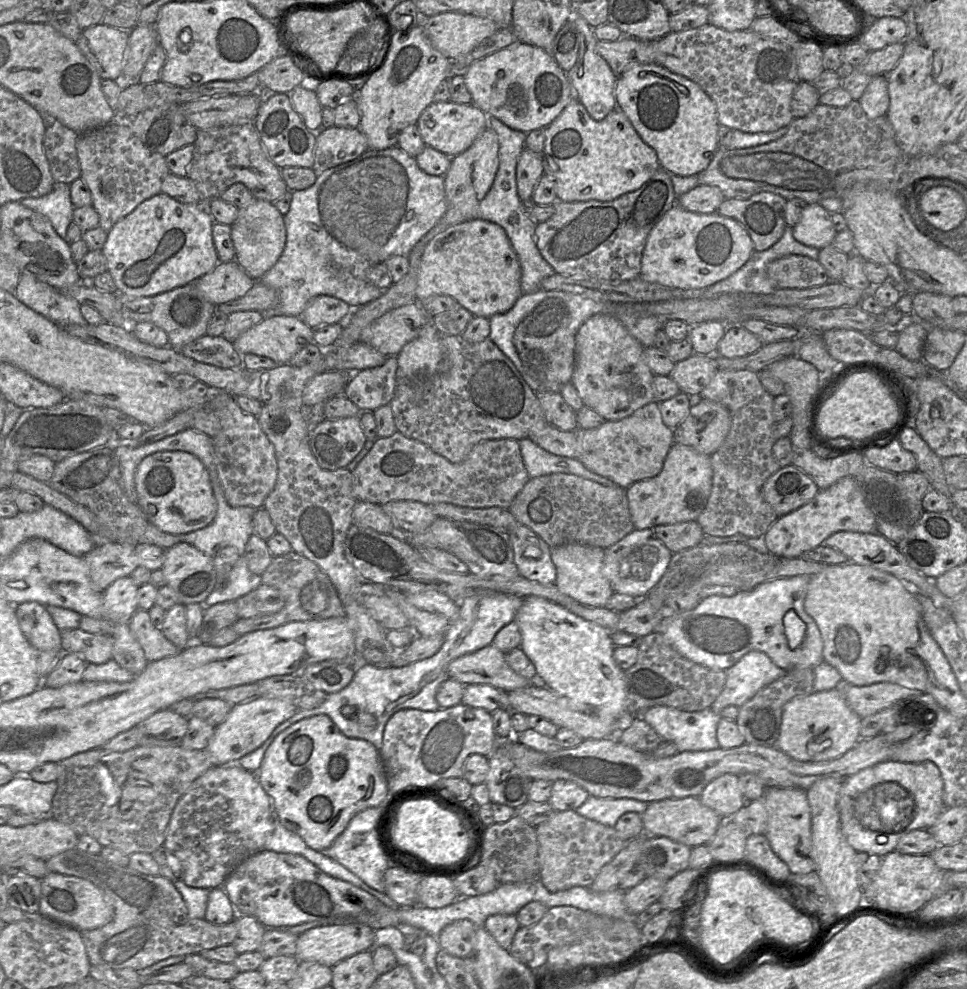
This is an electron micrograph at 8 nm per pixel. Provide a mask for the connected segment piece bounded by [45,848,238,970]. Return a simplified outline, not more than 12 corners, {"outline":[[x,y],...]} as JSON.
{"outline":[[78,848],[50,872],[114,909],[81,930],[91,965],[142,970],[230,945],[235,920],[190,917],[173,882]]}

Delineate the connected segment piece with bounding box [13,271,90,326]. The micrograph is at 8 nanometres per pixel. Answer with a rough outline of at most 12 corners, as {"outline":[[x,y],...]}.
{"outline":[[22,272],[13,294],[60,326],[90,325],[74,298]]}

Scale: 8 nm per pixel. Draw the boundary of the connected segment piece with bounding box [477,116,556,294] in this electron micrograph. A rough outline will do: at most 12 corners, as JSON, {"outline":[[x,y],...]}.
{"outline":[[494,116],[499,167],[477,218],[506,231],[521,266],[523,294],[556,273],[543,258],[537,222],[523,212],[516,167],[527,133]]}

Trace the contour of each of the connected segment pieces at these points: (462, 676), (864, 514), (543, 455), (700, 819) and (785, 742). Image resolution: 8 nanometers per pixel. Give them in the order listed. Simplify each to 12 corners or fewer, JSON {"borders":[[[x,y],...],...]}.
{"borders":[[[492,645],[456,658],[447,672],[463,685],[507,693],[544,686],[514,672]],[[839,479],[764,535],[802,556],[839,531],[877,533],[862,486]],[[532,439],[519,447],[530,478],[553,473],[578,475],[605,486],[612,480],[578,459],[552,454]],[[698,797],[649,803],[643,835],[691,848],[707,844],[723,819]],[[839,688],[787,702],[776,748],[801,762],[841,757],[861,717]]]}

